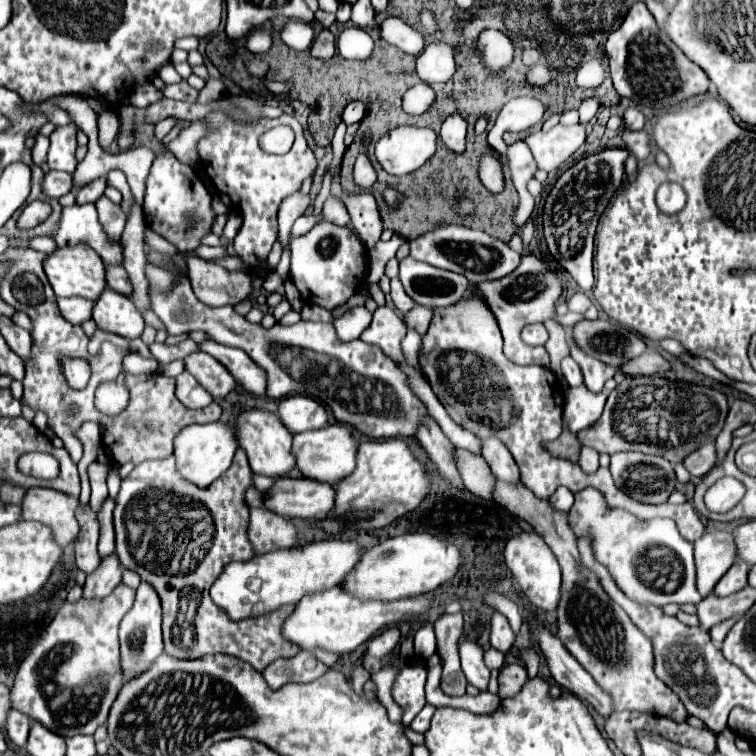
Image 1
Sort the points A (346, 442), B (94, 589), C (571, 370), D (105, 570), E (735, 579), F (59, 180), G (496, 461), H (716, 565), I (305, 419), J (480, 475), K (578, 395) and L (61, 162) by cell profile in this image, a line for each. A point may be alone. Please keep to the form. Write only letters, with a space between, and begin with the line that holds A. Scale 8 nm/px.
A
B D
C
E
F
G
H
I
J
K
L

